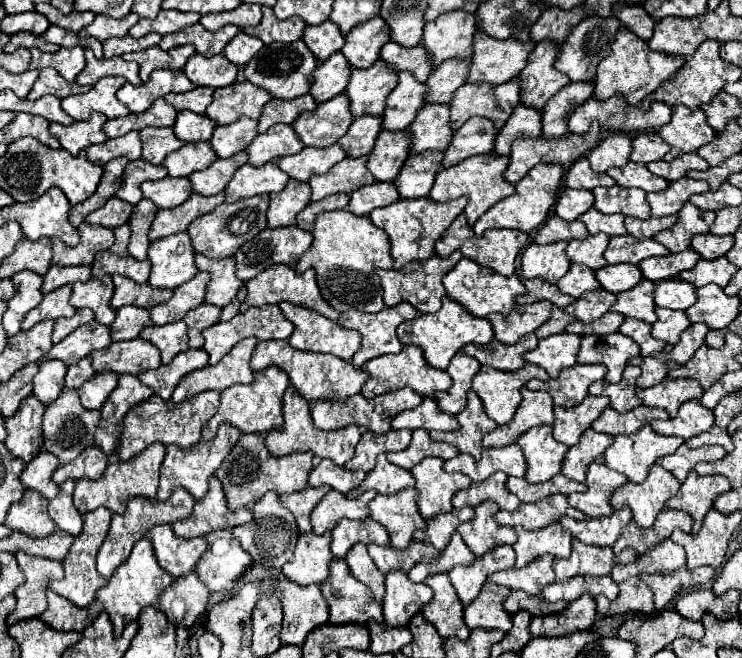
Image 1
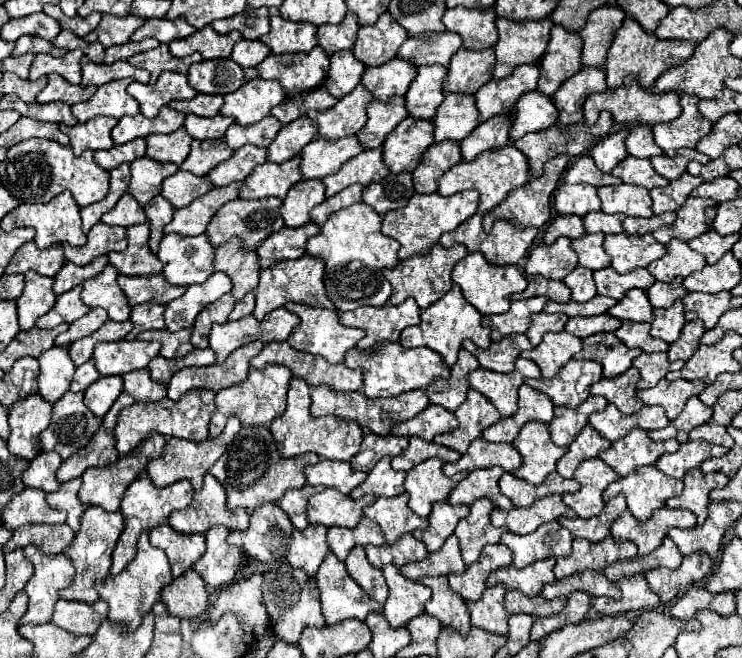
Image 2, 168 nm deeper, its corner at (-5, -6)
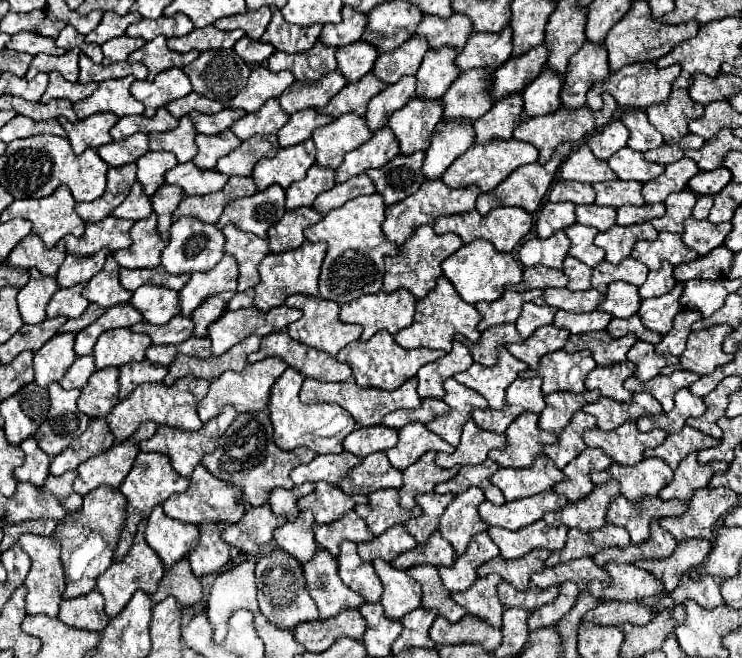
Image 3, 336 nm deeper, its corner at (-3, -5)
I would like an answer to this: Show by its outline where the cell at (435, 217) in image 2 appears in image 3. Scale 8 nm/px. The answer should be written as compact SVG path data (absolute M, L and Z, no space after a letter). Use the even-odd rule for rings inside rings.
M440 179L438 181L424 181L420 185L420 189L414 195L410 195L406 201L400 201L396 205L386 207L386 219L382 223L382 231L384 231L388 241L392 241L396 245L402 245L406 239L412 237L414 229L418 229L422 225L432 225L442 215L460 215L460 213L474 211L478 195L480 195L478 187L450 189Z

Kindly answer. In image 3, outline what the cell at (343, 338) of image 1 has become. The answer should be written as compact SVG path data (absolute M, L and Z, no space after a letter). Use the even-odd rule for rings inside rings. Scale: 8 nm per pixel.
M290 295L286 299L286 305L288 307L294 307L294 309L300 309L302 311L302 317L296 321L296 323L290 323L288 325L288 335L292 339L296 339L298 343L304 343L304 345L310 345L312 349L320 349L328 355L336 355L340 349L344 349L348 343L352 341L358 341L360 335L362 335L362 327L358 325L346 325L338 319L338 313L340 313L340 305L334 303L334 301L326 301L326 299L320 299L320 297L306 297L306 295Z

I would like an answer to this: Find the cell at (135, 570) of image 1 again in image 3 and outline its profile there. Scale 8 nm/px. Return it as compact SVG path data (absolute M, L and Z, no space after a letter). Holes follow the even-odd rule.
M140 521L140 523L138 523L136 537L134 537L134 545L132 545L132 549L128 551L128 555L126 555L122 561L112 563L112 565L96 579L98 591L100 591L102 597L106 599L106 605L104 605L106 615L110 615L110 617L116 617L116 615L126 607L126 603L132 599L132 595L134 595L138 589L144 591L144 593L148 593L148 595L152 595L152 593L156 591L158 581L160 581L162 575L164 575L164 563L160 561L160 557L158 557L158 555L150 549L150 545L146 543L146 539L144 539L144 529L146 529L146 521Z

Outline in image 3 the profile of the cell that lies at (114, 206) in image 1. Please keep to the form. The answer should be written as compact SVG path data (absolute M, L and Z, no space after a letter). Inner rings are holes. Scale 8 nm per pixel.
M138 183L132 185L128 197L112 211L114 217L122 217L122 219L132 219L132 221L140 221L152 215L152 205L150 205L150 197L144 195L142 187Z

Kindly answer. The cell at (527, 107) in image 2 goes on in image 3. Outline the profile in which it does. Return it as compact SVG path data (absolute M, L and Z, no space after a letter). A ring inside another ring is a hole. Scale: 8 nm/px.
M544 69L524 91L524 111L522 119L532 119L538 115L550 115L560 109L560 89L562 89L562 77L558 77L554 71Z

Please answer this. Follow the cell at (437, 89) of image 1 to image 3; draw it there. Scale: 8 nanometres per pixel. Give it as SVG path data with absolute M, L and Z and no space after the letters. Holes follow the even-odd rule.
M504 27L500 33L472 33L466 47L458 53L456 65L460 71L470 71L478 67L496 71L508 57L510 57L510 27Z

